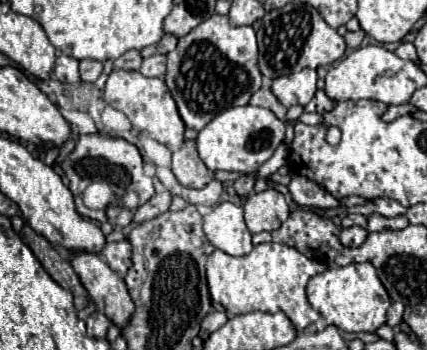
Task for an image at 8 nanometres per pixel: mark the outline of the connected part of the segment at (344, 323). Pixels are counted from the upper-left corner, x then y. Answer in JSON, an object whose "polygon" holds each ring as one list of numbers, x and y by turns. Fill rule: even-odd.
{"polygon":[[371,262,327,268,323,274,317,274,309,280,307,298,327,324,345,332,375,332,381,324,385,324,385,314,391,306,391,298,377,278]]}

